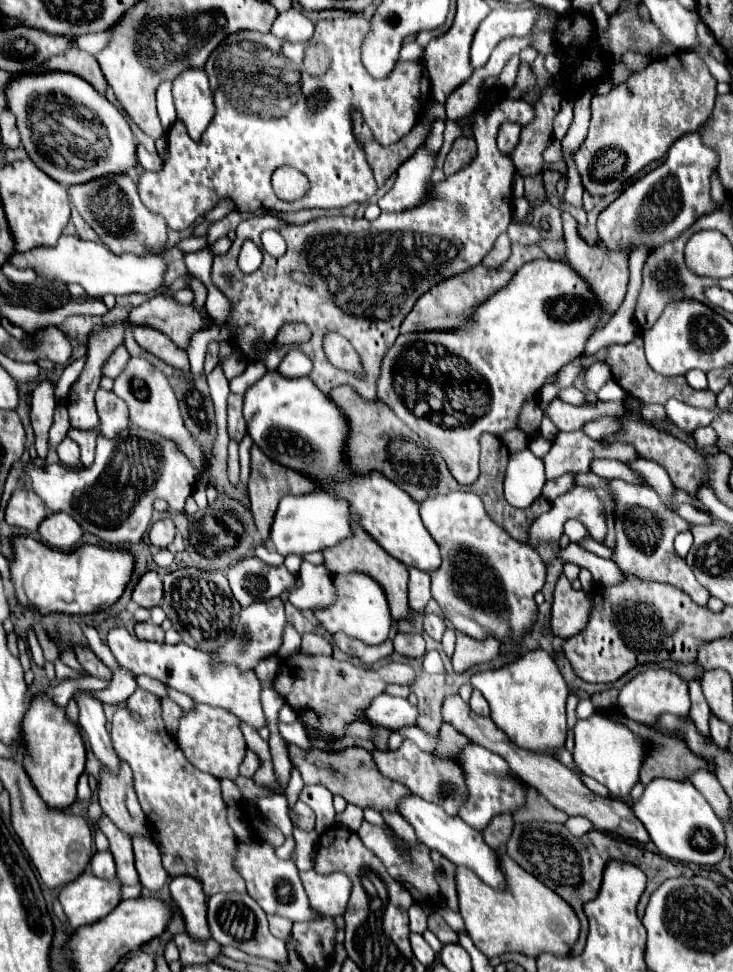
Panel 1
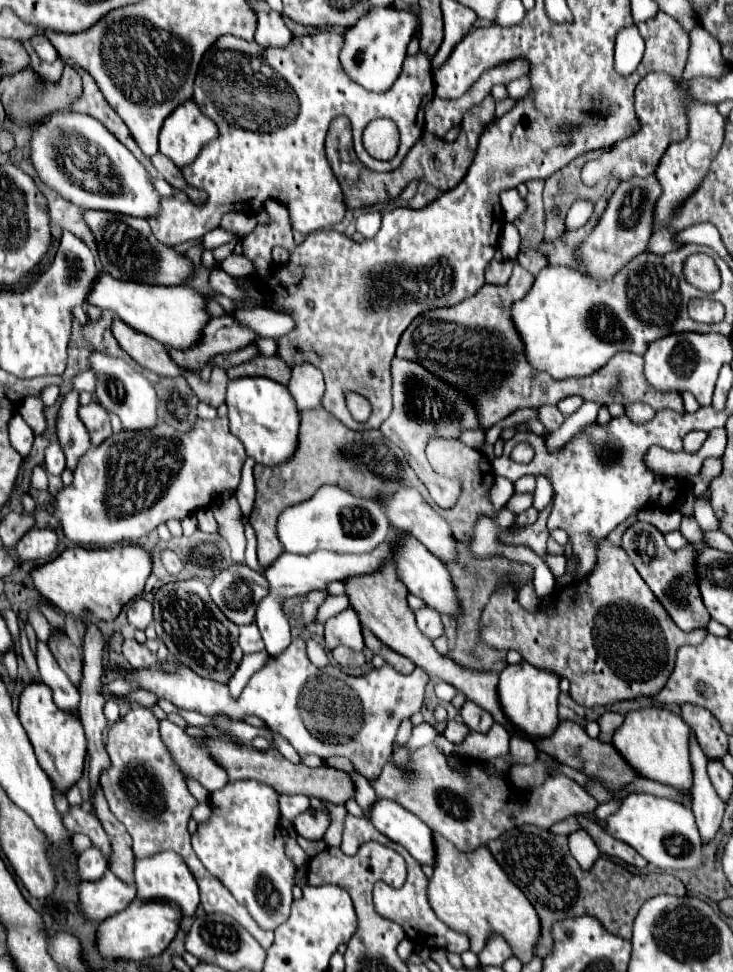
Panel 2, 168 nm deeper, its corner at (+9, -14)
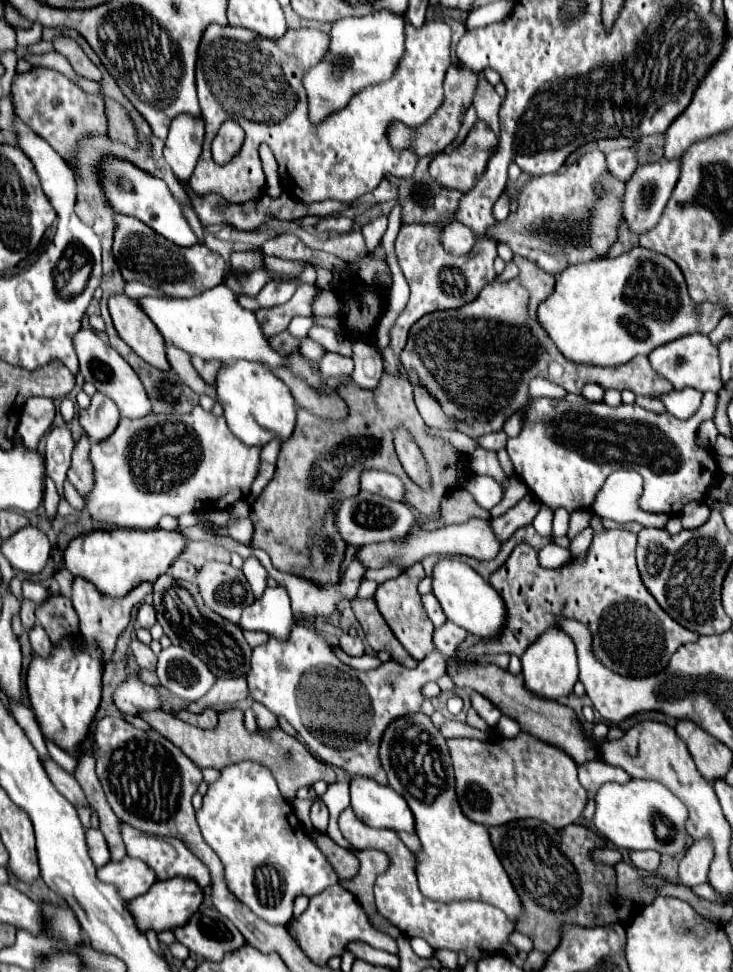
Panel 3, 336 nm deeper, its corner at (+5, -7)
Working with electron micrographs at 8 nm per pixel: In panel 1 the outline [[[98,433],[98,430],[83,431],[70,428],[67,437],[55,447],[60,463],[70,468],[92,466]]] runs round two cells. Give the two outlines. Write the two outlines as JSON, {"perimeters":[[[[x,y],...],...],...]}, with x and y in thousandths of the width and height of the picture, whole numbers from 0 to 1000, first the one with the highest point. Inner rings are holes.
{"perimeters":[[[[100,440],[93,443],[91,450],[98,450],[100,454],[108,458],[111,480],[126,479],[131,468],[130,459],[134,445],[134,442],[113,443]]],[[[89,450],[89,452],[80,456],[80,459],[75,461],[82,476],[89,477],[89,479],[95,479],[95,481],[111,481],[112,475],[108,458],[100,454],[98,450]]]]}

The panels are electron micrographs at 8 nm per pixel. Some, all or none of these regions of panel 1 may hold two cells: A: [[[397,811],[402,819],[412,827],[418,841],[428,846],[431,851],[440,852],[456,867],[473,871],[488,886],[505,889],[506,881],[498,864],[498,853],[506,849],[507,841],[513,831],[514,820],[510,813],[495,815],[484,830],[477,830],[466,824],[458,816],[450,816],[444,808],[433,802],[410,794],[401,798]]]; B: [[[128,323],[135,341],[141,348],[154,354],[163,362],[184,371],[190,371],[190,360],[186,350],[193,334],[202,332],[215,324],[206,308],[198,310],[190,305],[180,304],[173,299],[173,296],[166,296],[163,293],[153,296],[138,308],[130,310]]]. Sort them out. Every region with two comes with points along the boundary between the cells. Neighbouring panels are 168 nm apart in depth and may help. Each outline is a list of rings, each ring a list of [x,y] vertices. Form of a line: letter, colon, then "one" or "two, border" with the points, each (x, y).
A: two, border (480, 830), (480, 836), (498, 852)
B: two, border (131, 328), (135, 324), (155, 327), (185, 351)

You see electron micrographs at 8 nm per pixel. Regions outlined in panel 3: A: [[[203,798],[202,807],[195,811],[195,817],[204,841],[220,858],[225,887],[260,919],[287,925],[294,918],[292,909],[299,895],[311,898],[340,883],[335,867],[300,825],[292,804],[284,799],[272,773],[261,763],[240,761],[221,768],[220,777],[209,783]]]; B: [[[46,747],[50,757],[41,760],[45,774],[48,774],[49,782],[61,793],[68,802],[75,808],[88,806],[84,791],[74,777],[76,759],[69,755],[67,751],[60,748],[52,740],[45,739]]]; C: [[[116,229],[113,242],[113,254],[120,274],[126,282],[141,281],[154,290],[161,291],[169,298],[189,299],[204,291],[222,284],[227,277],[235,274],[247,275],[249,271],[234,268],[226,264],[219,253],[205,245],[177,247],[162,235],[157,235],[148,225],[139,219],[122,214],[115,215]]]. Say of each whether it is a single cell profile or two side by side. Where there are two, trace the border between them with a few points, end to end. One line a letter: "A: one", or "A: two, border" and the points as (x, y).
A: one
B: two, border (49, 758), (51, 757), (72, 774)
C: one

